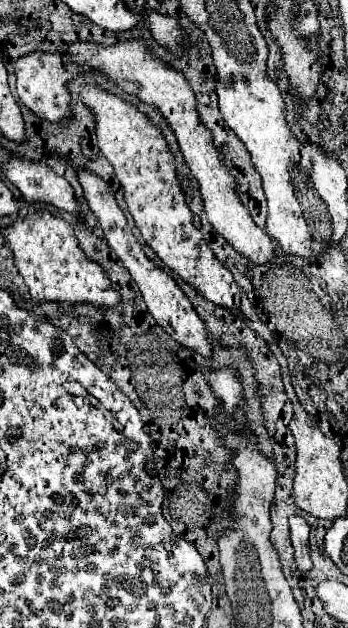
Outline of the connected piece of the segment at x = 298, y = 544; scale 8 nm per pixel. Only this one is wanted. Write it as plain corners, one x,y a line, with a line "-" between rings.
291,515
289,525
291,525
291,543
295,549
295,563
305,573
313,567
309,559
309,551
311,551
309,549
309,525
301,515

